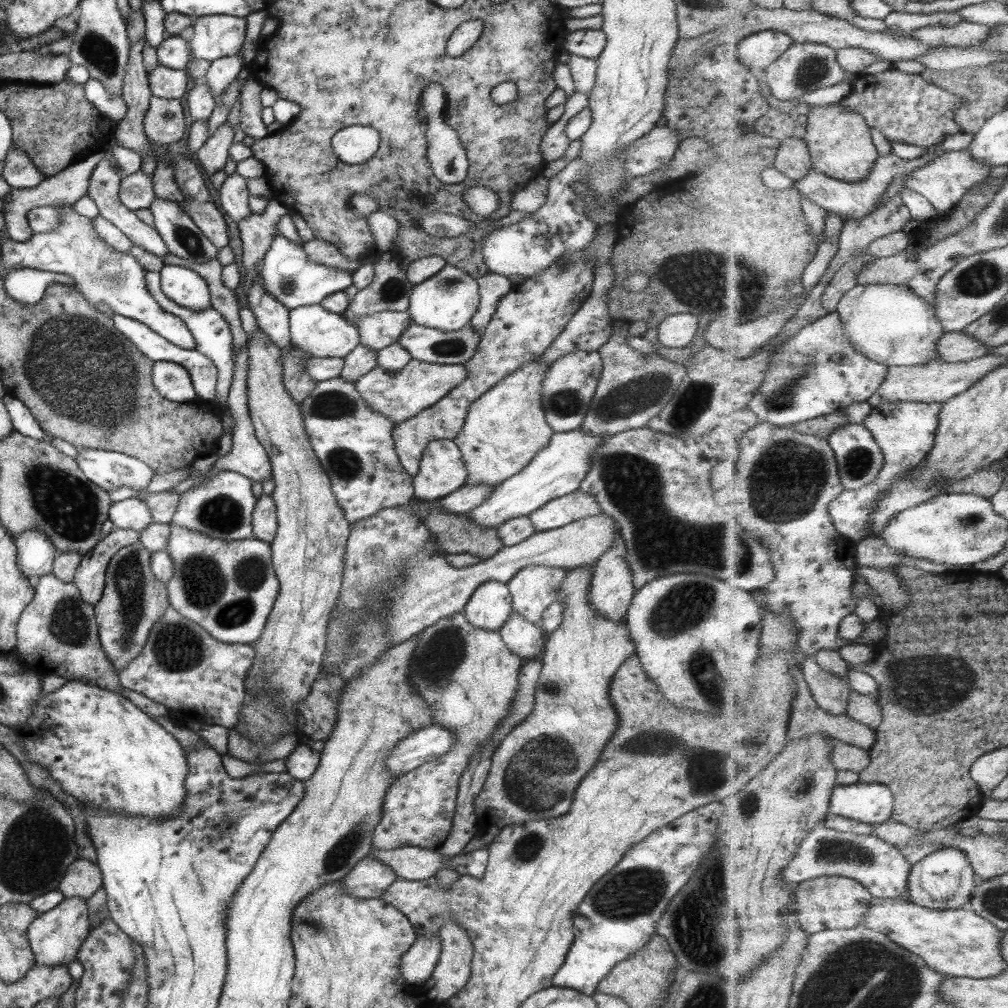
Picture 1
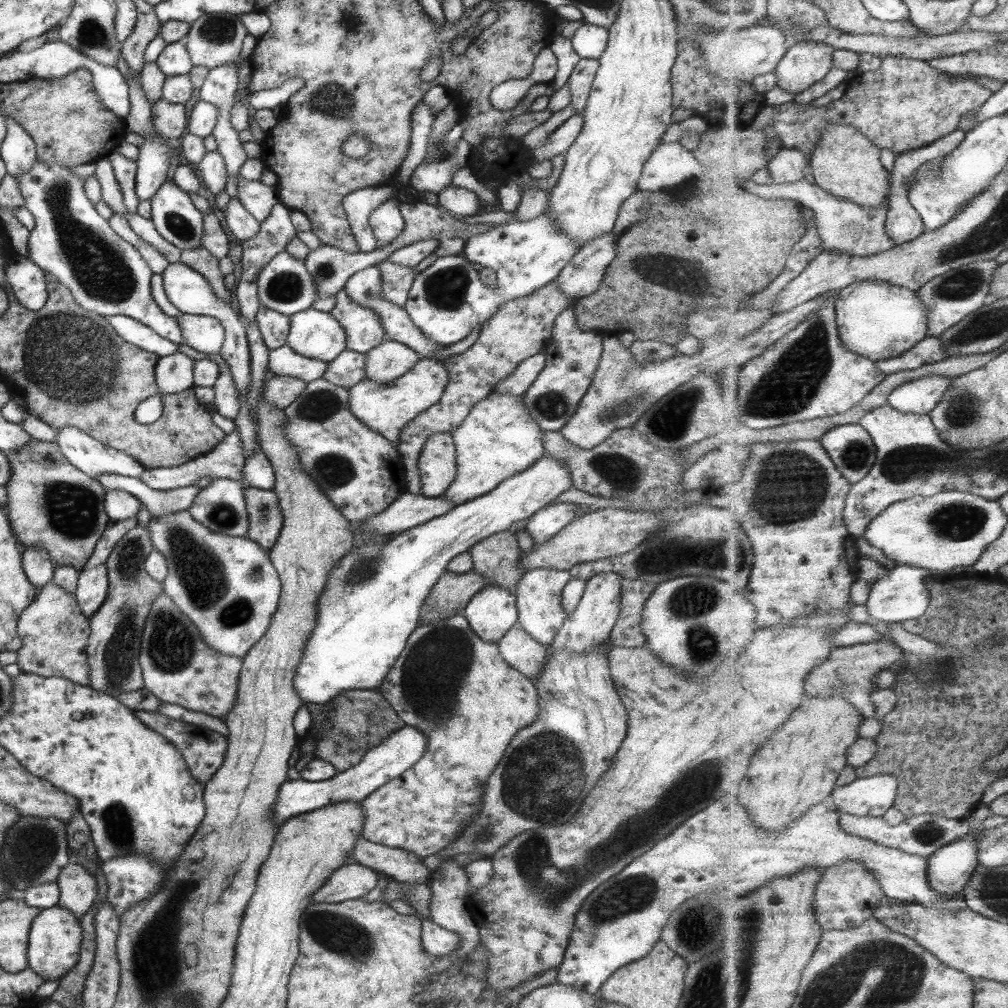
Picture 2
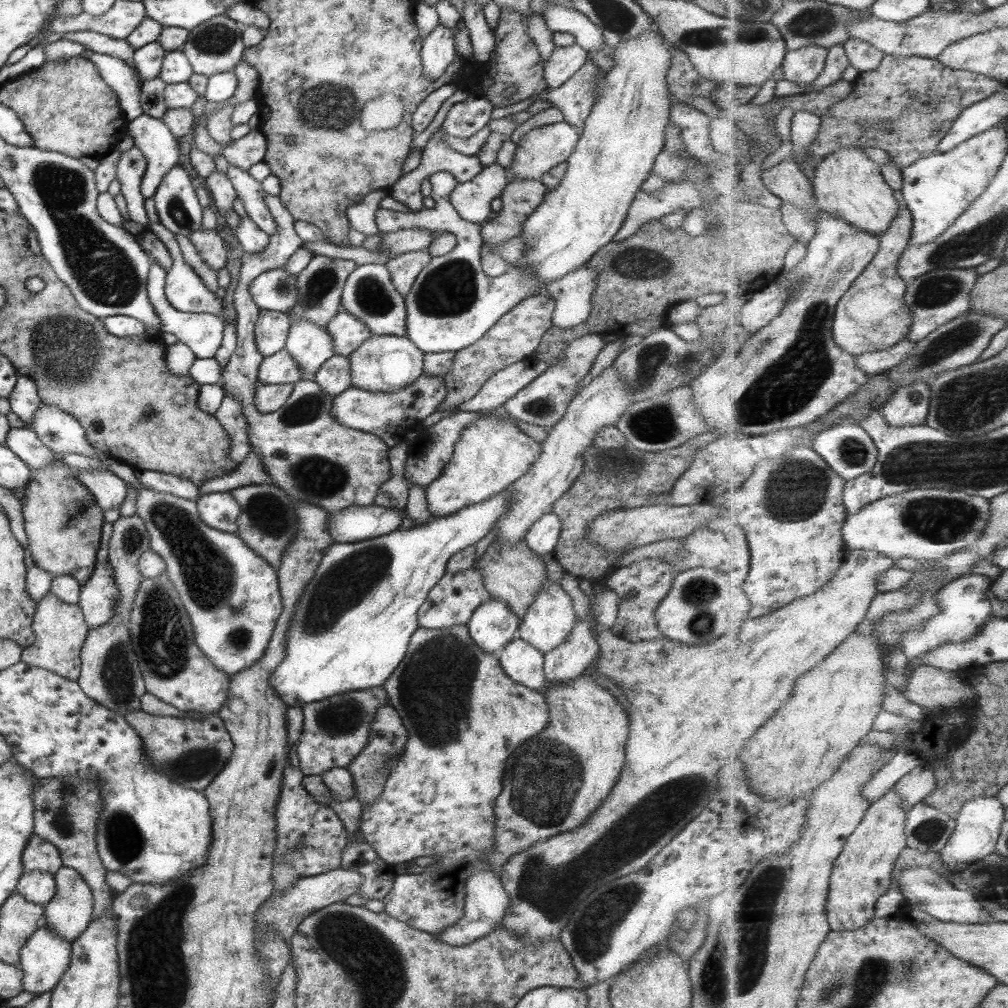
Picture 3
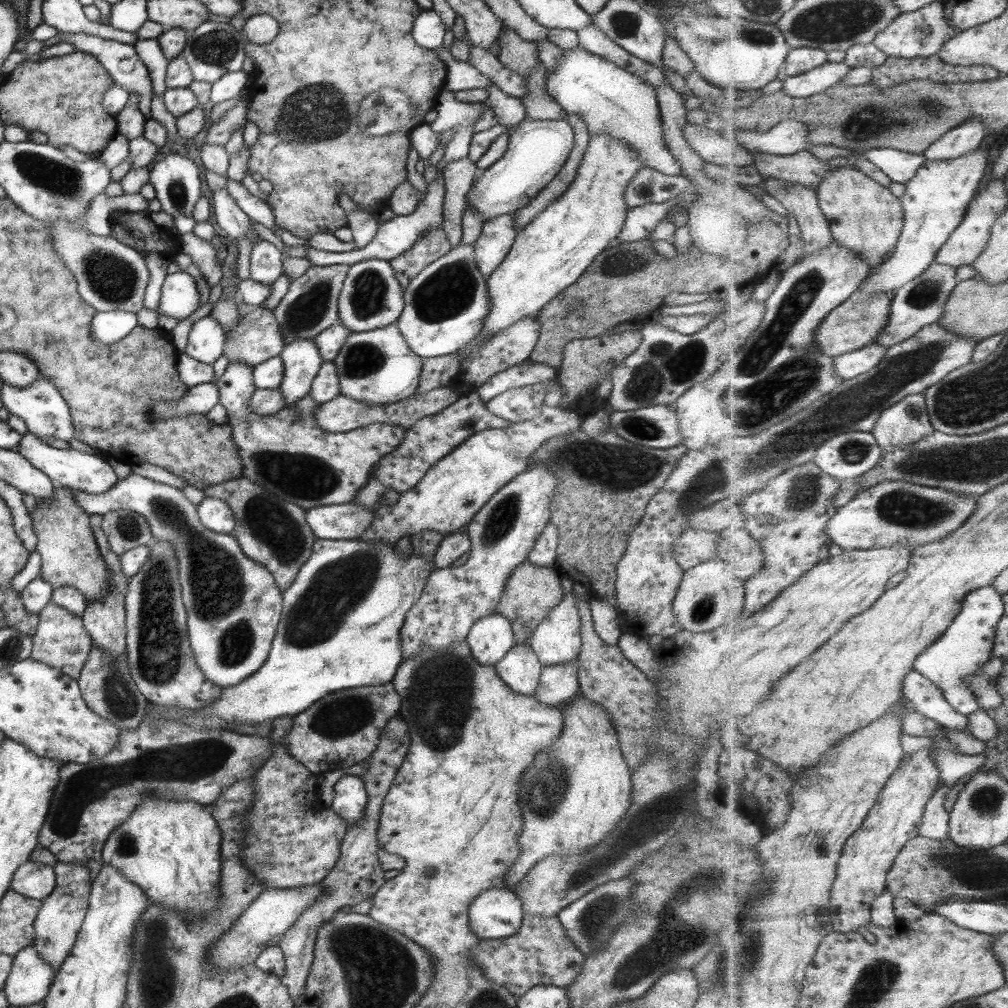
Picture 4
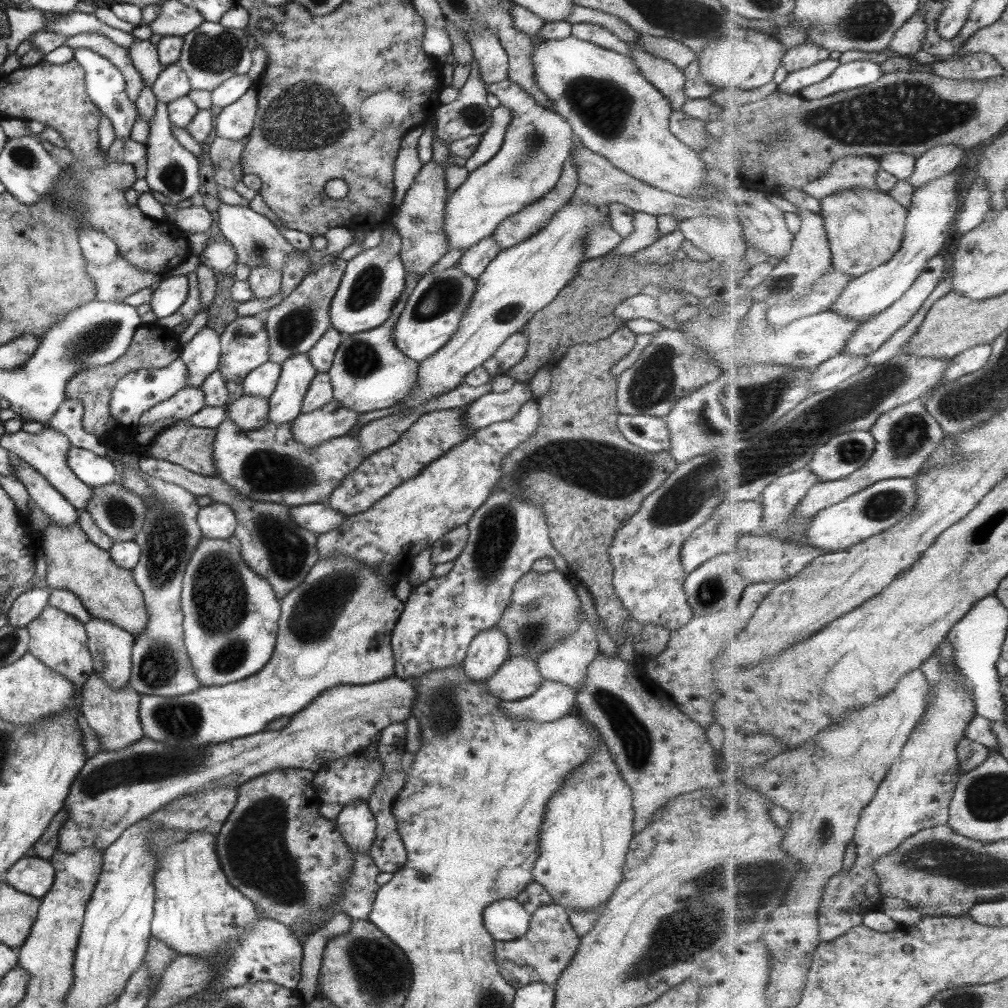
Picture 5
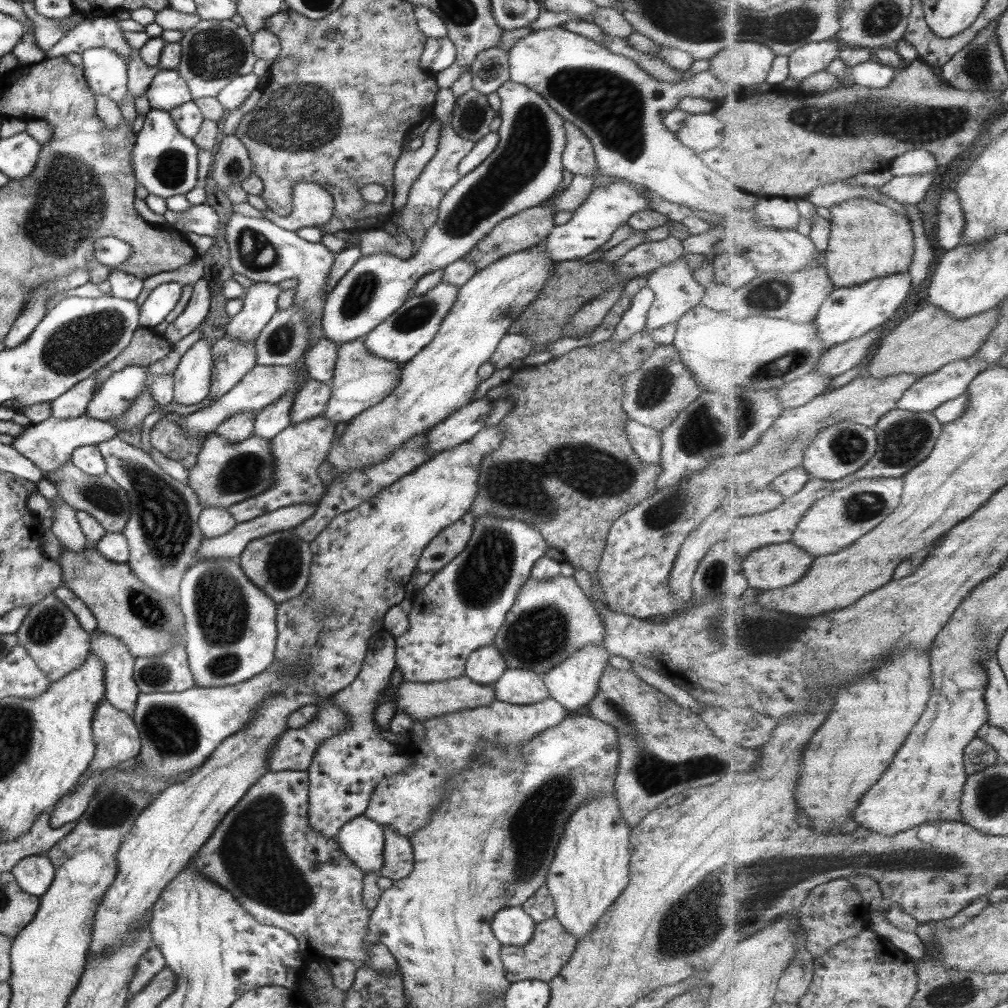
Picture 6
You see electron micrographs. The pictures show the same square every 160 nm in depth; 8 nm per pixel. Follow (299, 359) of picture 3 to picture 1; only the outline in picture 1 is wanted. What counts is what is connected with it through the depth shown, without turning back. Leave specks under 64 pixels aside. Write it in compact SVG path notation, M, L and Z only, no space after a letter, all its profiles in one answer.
M312 304L288 310L290 344L305 351L311 357L344 358L360 344L360 334L355 325L348 323L340 314L330 313L322 306Z

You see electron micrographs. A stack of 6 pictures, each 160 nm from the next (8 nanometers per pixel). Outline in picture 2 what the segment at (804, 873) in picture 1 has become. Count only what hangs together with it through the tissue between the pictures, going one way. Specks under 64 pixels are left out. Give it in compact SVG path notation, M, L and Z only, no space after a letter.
M737 796L719 797L654 842L648 851L643 851L643 854L633 858L627 866L599 884L584 902L581 902L579 911L574 915L575 922L567 939L563 960L556 968L556 982L595 996L610 974L649 953L653 944L658 942L661 927L667 922L669 914L677 909L677 906L681 906L685 898L691 898L699 892L709 892L713 888L719 888L722 895L730 896L733 890L733 895L745 897L778 877L797 874L810 866L822 866L826 869L848 858L864 862L864 866L877 876L885 895L890 898L939 910L959 912L968 909L968 902L965 901L963 893L949 897L933 891L928 876L927 858L851 834L838 825L838 815L838 811L834 810L830 802L823 802L811 806L807 814L786 826L784 832L768 832L752 820L748 807L743 806Z

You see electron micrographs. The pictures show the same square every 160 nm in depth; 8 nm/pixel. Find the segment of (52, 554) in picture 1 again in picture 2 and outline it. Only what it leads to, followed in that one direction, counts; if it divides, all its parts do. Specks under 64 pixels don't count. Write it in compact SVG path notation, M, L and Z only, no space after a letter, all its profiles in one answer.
M20 548L21 566L27 580L37 589L51 581L55 565L45 549Z

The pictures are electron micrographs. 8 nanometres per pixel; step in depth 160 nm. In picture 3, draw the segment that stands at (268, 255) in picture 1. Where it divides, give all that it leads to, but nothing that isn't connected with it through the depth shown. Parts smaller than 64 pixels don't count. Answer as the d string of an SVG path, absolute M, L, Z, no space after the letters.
M284 266L262 272L251 281L249 294L263 310L288 314L297 300L296 275L290 275Z

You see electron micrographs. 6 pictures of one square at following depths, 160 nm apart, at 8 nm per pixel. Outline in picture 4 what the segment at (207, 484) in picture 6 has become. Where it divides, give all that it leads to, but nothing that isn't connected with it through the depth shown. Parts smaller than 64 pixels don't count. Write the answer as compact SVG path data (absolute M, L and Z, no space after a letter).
M231 361L225 367L223 374L214 382L218 388L219 404L226 412L225 426L229 426L231 442L240 456L241 476L300 509L351 503L355 494L367 484L371 468L381 457L393 452L395 447L403 441L406 430L397 425L387 425L387 422L374 423L348 432L333 433L321 430L313 421L313 413L320 404L313 402L308 394L295 400L291 406L281 408L277 414L270 416L251 414L249 400L255 390L252 379L251 365Z

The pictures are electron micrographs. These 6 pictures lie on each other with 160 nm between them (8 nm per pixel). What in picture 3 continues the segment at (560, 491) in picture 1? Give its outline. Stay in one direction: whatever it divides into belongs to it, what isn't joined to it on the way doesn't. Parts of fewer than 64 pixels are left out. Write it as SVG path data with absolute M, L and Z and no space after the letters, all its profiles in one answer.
M506 491L491 498L464 506L453 514L432 517L422 525L365 541L335 543L324 553L310 581L302 590L290 618L286 634L285 656L269 675L270 685L280 701L288 707L302 707L350 690L367 690L382 686L401 662L413 631L417 626L417 609L425 602L430 588L446 573L446 564L456 552L474 547L497 519L508 511L510 494Z

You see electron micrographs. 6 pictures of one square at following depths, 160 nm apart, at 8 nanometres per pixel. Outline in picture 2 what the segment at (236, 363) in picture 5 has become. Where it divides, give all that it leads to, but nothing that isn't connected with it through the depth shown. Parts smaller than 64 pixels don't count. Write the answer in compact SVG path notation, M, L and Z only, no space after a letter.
M260 304L260 307L255 311L254 320L258 324L261 338L269 350L275 350L286 344L289 316Z

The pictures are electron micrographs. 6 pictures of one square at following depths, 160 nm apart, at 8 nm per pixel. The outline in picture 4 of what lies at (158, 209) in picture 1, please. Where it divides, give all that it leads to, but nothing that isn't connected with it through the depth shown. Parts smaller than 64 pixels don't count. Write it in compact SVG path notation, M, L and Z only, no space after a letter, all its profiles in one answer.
M169 153L161 160L157 161L149 171L148 181L153 185L155 199L159 202L160 211L169 214L173 220L173 227L179 234L191 232L195 226L192 214L195 203L199 201L201 192L199 191L199 168L193 161L186 157Z

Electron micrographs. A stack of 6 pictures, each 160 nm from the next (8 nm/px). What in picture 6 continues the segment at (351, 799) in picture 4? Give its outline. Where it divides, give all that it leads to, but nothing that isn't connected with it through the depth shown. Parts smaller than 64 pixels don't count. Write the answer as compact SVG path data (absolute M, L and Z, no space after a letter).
M359 815L345 822L333 838L345 856L364 874L378 874L384 843L381 825L365 815Z

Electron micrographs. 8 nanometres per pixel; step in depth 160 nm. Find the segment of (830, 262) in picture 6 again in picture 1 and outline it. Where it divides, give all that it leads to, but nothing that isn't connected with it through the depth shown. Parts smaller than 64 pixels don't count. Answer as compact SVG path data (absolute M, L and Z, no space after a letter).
M839 102L812 108L812 112L806 116L806 133L803 135L803 139L808 144L812 166L823 174L828 174L845 182L859 182L868 178L869 173L872 173L873 166L876 165L876 160L879 158L879 150L876 143L873 142L872 131L866 118L858 112L846 109Z

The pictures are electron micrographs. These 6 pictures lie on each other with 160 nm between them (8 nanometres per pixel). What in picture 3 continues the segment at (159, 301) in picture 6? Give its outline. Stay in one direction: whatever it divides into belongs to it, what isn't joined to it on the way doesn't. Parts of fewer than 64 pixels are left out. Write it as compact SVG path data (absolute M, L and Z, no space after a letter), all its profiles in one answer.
M158 222L147 224L147 230L151 231L164 244L172 258L172 265L166 270L164 278L164 295L167 302L179 312L186 314L190 313L205 313L221 316L222 300L216 298L212 292L207 290L203 281L195 274L195 271L183 260L178 242L175 235L163 228Z

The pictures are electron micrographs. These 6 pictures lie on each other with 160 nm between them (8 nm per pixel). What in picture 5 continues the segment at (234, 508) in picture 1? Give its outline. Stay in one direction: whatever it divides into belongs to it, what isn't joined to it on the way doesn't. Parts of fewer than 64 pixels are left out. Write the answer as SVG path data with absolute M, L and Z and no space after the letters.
M211 502L202 506L196 514L200 534L209 540L232 540L236 527L233 511L225 504Z

